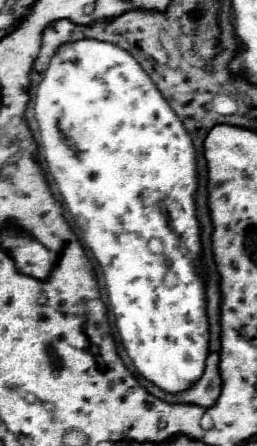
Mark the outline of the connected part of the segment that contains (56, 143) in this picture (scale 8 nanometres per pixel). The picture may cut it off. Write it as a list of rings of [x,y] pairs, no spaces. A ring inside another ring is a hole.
[[[79,40],[71,42],[71,58],[65,60],[63,52],[59,50],[51,62],[49,68],[43,76],[43,82],[39,84],[37,90],[37,122],[41,130],[41,144],[45,150],[45,158],[49,164],[49,172],[53,174],[59,192],[77,224],[81,230],[83,242],[89,246],[93,252],[95,260],[101,264],[107,292],[111,298],[111,306],[117,318],[117,328],[123,340],[123,346],[133,360],[135,368],[141,372],[143,378],[151,380],[155,386],[159,386],[165,392],[179,392],[187,388],[187,384],[195,384],[199,376],[203,374],[203,364],[207,358],[207,348],[209,348],[209,324],[207,324],[207,314],[205,314],[205,290],[203,290],[203,268],[199,264],[199,252],[201,252],[201,240],[199,240],[199,222],[195,218],[195,200],[193,194],[197,190],[197,170],[195,170],[195,148],[191,142],[191,136],[183,128],[181,120],[175,116],[167,100],[161,96],[157,86],[149,78],[141,78],[141,66],[139,62],[129,54],[123,52],[121,48],[115,48],[115,44],[99,42],[99,40]],[[151,238],[159,238],[163,242],[163,250],[159,254],[153,254],[147,244]],[[165,274],[167,278],[173,278],[173,286],[165,286]]]

